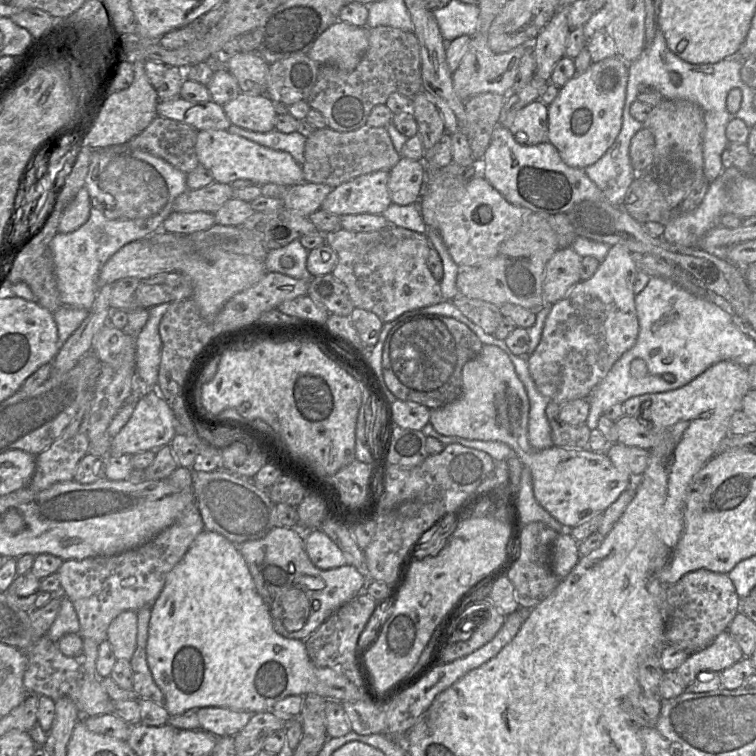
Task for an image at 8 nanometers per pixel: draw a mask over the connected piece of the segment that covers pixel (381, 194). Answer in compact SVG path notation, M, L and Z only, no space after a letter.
M389 171L358 176L333 188L320 209L337 216L382 214L392 204L388 180Z

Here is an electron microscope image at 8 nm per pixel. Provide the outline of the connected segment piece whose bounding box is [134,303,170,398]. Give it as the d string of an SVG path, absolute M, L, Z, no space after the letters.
M163 303L149 309L149 319L145 326L135 334L137 388L134 397L145 395L148 390L157 390L159 366L162 354L162 341L159 325L170 307Z

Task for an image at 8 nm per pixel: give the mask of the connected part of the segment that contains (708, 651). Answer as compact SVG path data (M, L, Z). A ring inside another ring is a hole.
M728 631L720 633L707 647L692 652L675 670L681 682L687 686L697 675L706 670L721 672L744 657L744 654Z

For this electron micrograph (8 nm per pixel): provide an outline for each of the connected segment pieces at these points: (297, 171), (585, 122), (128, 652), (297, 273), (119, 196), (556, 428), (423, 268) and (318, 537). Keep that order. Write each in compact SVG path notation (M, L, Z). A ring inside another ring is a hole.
M227 130L197 131L195 151L199 164L212 174L214 182L231 184L236 180L250 180L256 185L274 183L284 186L299 185L305 182L302 166L291 154L267 148Z
M615 55L599 62L592 62L584 73L576 73L560 88L557 97L548 106L548 142L557 148L566 165L585 169L597 162L614 143L622 128L628 79L628 63Z
M127 610L110 623L107 630L107 640L117 659L131 660L136 649L137 622L137 612Z
M299 239L293 240L284 247L268 250L264 259L264 269L266 272L277 272L295 279L309 282L313 277L306 268L306 260L310 250L304 248Z
M126 145L92 149L85 178L89 219L73 232L57 233L49 244L63 306L91 309L104 264L126 244L161 229L163 221L173 212L175 199L188 189L186 176L164 159Z
M549 400L546 407L546 416L551 427L553 446L563 448L588 449L591 429L585 424L570 425L560 418L560 406Z
M394 225L373 232L352 232L340 228L322 234L324 242L338 257L332 275L346 286L355 308L374 313L383 324L405 312L443 301L440 283L427 266L431 245L425 234Z
M321 529L313 530L305 540L306 552L312 563L322 570L347 564L341 549Z

